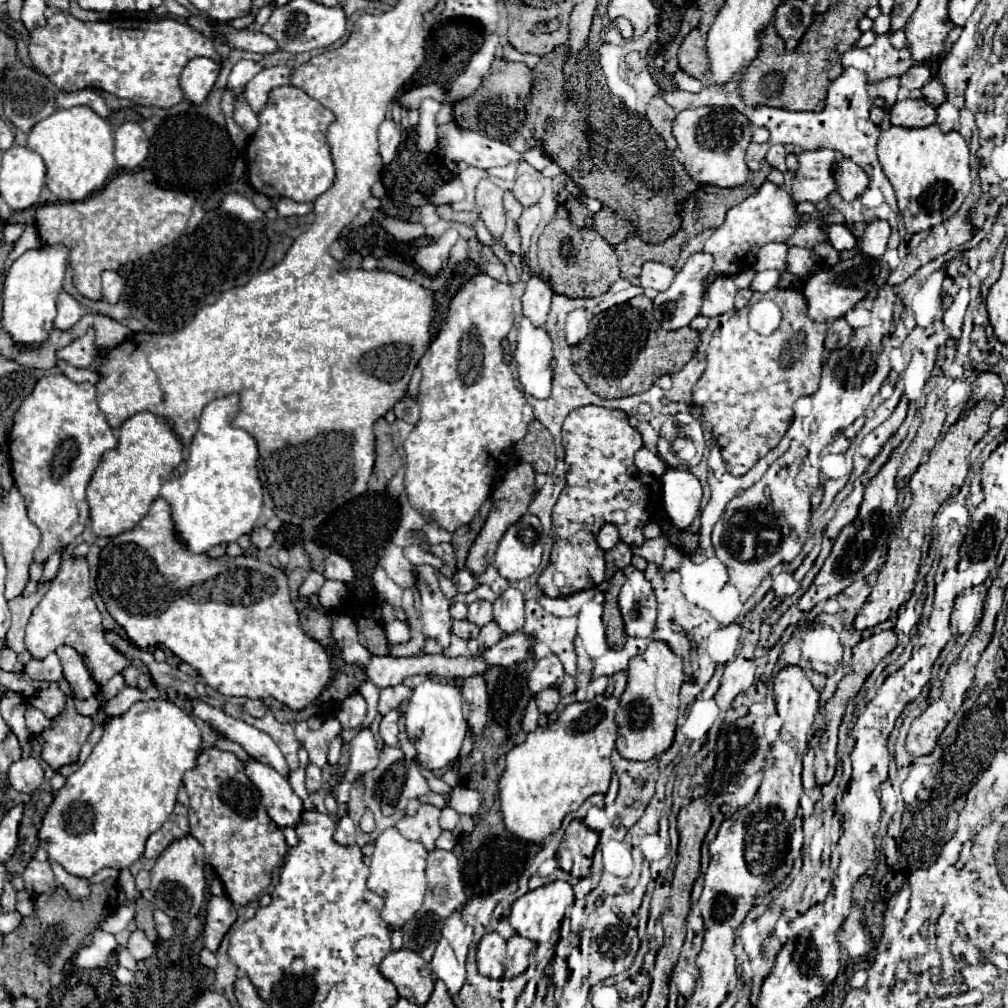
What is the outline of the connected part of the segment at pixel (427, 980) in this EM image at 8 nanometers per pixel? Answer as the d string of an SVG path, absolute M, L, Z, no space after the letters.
M412 950L390 952L380 964L380 972L396 986L398 994L412 1004L426 1004L434 990L426 962Z

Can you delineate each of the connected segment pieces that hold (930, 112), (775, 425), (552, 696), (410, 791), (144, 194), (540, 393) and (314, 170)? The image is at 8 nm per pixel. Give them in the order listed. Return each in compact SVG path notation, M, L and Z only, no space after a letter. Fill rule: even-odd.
M906 98L892 106L890 120L896 126L922 128L936 122L936 108L924 98Z
M798 286L790 288L772 288L770 292L754 292L750 302L758 302L762 298L774 300L782 310L782 324L770 336L760 336L748 326L748 306L738 310L726 324L722 324L708 346L706 354L706 370L702 378L694 386L694 404L702 408L704 424L710 428L716 444L722 450L722 458L726 470L732 476L744 476L760 458L764 458L786 434L794 416L794 402L800 396L814 394L818 390L818 382L822 378L822 360L824 360L824 338L826 338L826 322L814 322L808 318L806 298Z
M548 688L548 690L544 690L544 692L540 692L536 696L536 706L538 706L540 714L554 712L556 706L558 706L558 702L560 702L560 694L558 694L556 688Z
M412 760L410 762L410 768L408 768L408 778L406 778L406 784L402 789L402 796L408 798L408 800L414 800L414 798L422 798L430 792L428 788L428 782L426 778L420 774L418 770L418 764Z
M150 170L124 172L82 202L38 206L36 228L44 244L64 244L70 250L68 262L74 270L76 290L90 300L102 300L102 270L118 270L172 244L186 230L192 208L194 198L156 186Z
M526 316L520 318L514 360L518 362L518 382L524 392L538 400L546 400L552 388L552 340L544 328L532 326Z
M278 86L258 114L260 126L248 140L248 178L256 192L268 198L286 196L296 202L314 202L334 182L334 164L326 144L326 130L334 114L296 86Z

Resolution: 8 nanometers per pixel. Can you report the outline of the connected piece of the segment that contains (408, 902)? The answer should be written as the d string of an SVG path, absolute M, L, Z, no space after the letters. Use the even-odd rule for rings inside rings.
M386 828L374 846L372 864L370 864L370 878L368 888L376 892L384 900L382 918L394 926L402 928L424 902L426 894L426 856L428 852L420 842L404 838L396 828Z

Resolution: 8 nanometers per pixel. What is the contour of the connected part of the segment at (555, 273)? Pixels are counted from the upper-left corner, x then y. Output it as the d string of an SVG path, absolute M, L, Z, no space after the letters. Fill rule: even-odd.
M558 204L554 218L542 230L538 242L538 268L550 280L556 294L568 298L596 298L602 296L618 278L618 258L614 248L590 226L578 228L568 218L568 208Z

